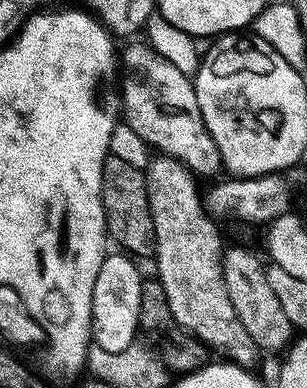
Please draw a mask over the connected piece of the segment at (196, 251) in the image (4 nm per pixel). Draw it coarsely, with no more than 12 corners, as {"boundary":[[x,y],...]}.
{"boundary":[[145,170],[153,262],[179,326],[234,364],[259,344],[237,319],[225,244],[196,174]]}

